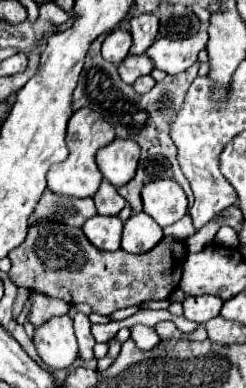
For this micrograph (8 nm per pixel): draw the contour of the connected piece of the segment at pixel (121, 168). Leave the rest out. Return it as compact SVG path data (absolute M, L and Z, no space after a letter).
M115 138L111 144L97 152L97 166L115 188L133 180L139 162L139 146L131 140Z

